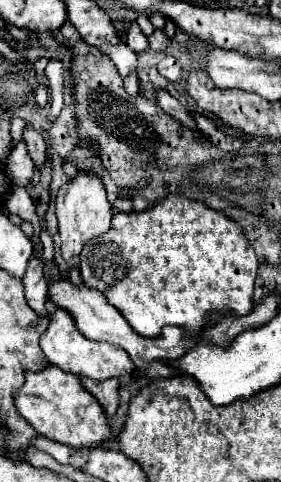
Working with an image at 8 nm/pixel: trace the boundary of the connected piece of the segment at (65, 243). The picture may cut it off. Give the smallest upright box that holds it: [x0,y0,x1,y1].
[56,169,112,267]

